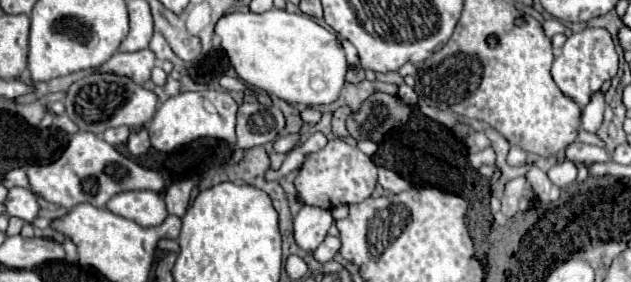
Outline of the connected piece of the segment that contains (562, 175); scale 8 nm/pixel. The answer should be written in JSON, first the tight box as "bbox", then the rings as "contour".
{"bbox":[548,161,578,187],"contour":[[[572,161],[556,163],[556,165],[548,171],[548,177],[550,177],[552,183],[558,185],[558,187],[570,185],[572,181],[576,181],[576,175],[578,175],[578,167],[576,167]]]}

